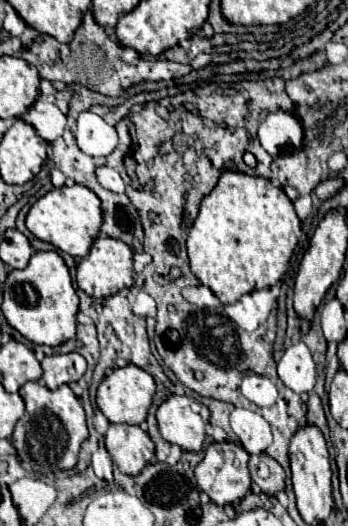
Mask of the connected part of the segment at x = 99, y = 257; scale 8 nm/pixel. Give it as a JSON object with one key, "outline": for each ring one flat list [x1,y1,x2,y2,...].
{"outline":[[99,234,91,246,89,256,81,258,77,264,77,286,93,298,105,298,117,294,123,288,131,288,131,284,133,284,133,250,121,240,113,240,105,234]]}

